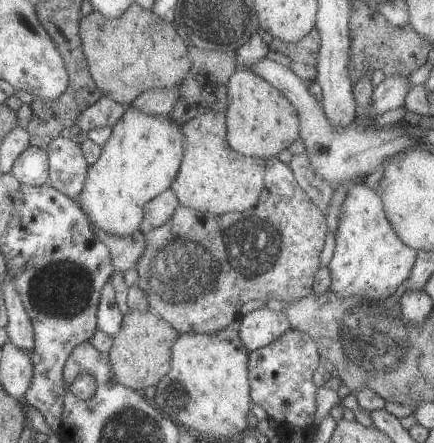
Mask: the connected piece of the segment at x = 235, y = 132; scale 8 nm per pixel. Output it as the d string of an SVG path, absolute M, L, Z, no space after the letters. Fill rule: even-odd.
M251 68L238 69L228 83L228 140L232 149L265 159L289 149L300 137L300 113L292 101Z

